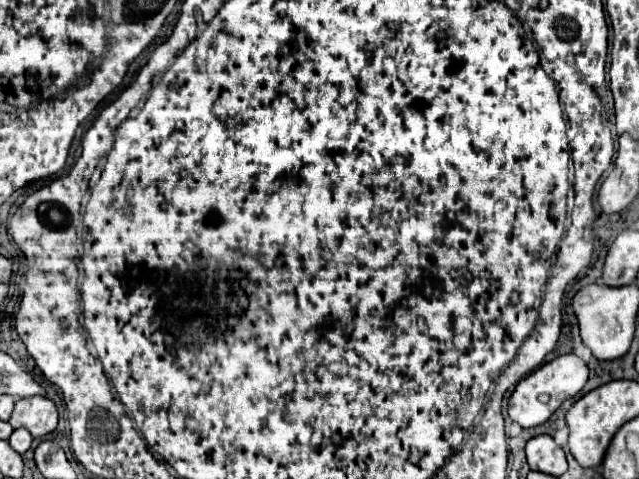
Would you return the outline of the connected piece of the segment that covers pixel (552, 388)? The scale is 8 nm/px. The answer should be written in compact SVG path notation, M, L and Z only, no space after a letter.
M574 353L560 355L560 357L544 363L536 371L532 371L528 377L524 377L516 385L516 389L514 389L514 393L512 393L510 401L508 401L508 415L512 417L512 421L520 423L526 429L536 427L536 425L548 421L550 415L566 399L574 397L584 387L586 379L588 379L588 367L586 367L586 363L582 359L578 359Z

